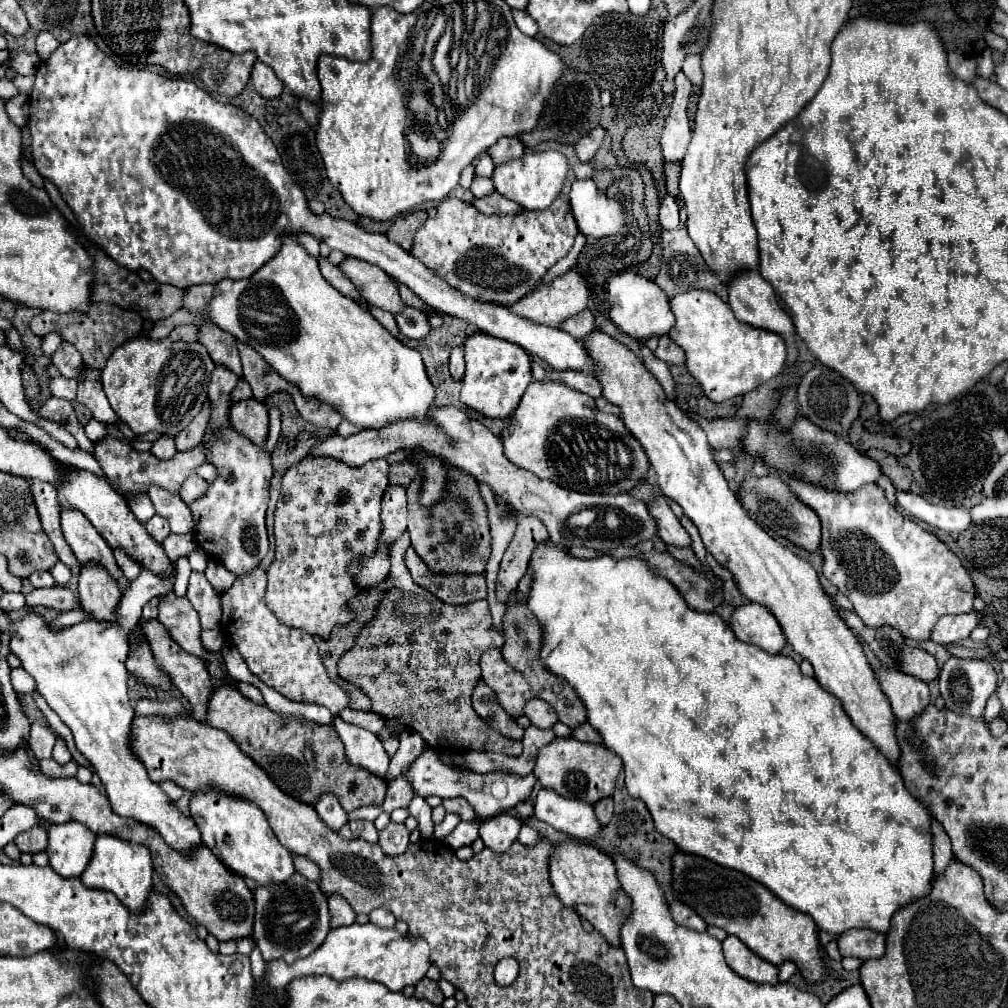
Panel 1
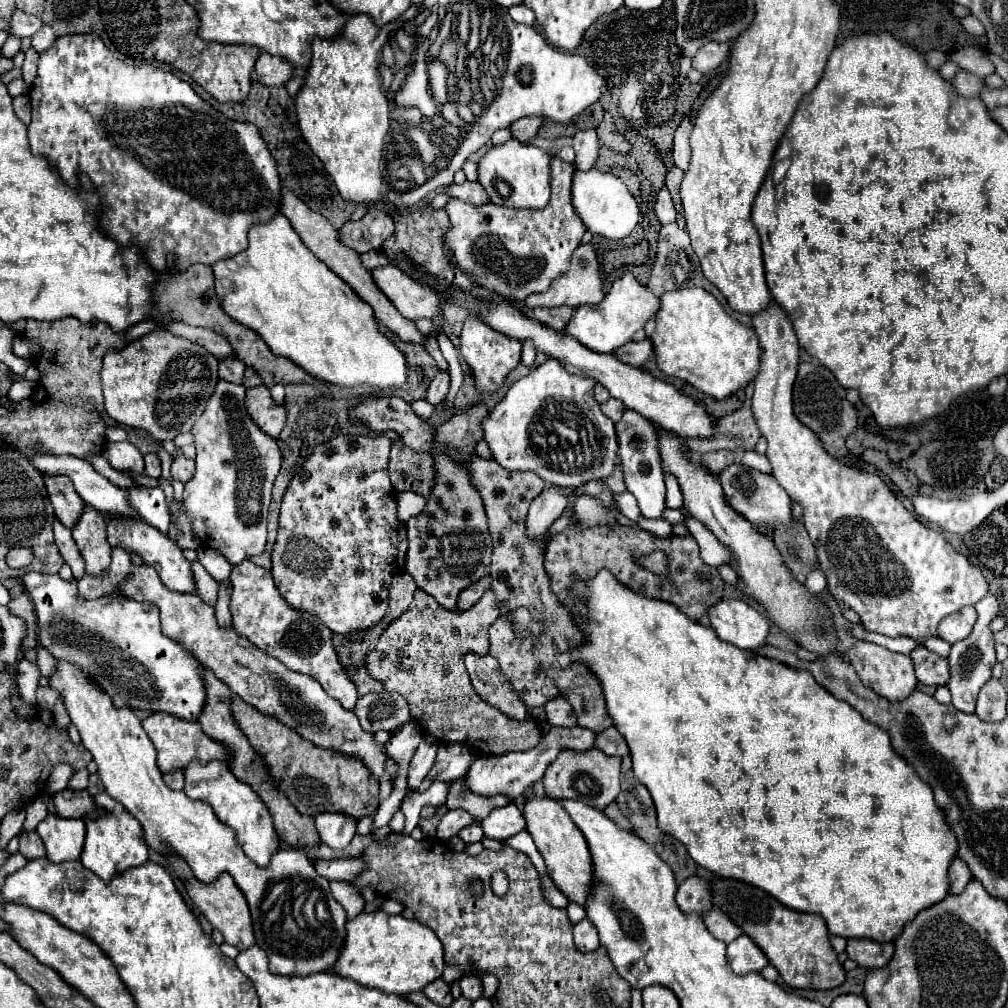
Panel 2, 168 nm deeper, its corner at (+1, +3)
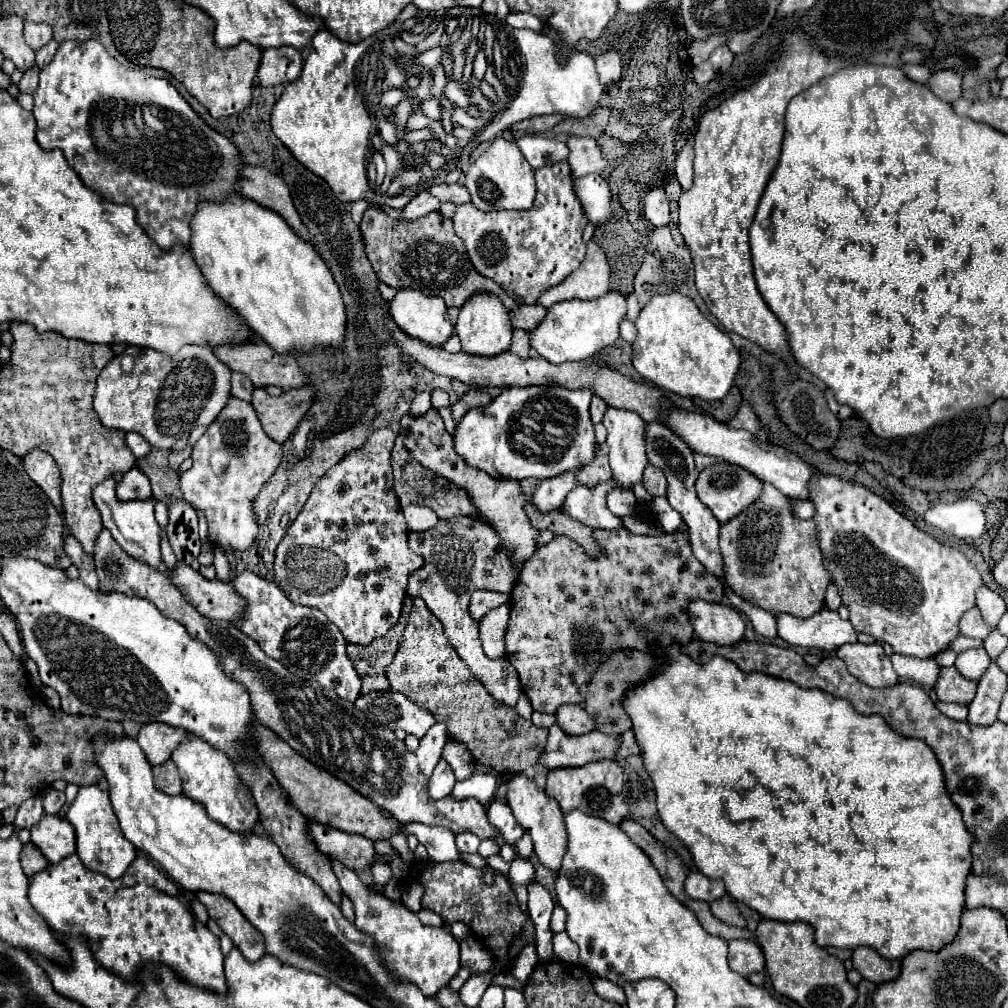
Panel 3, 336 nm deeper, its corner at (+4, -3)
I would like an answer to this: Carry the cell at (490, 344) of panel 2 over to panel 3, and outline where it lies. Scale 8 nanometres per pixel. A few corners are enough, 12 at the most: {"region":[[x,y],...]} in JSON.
{"region":[[494,293],[460,307],[464,351],[500,355],[512,339],[510,315]]}

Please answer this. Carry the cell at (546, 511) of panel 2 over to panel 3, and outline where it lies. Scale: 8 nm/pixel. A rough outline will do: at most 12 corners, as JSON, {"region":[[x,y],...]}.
{"region":[[572,471],[540,481],[536,509],[560,509],[576,483]]}

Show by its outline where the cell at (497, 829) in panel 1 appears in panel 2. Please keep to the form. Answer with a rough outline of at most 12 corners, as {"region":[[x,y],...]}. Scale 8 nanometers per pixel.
{"region":[[515,803],[481,821],[485,837],[505,841],[525,829]]}

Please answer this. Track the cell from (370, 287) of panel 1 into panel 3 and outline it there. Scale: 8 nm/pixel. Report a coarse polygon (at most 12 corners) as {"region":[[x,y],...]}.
{"region":[[400,289],[392,319],[406,335],[442,347],[454,335],[446,303]]}

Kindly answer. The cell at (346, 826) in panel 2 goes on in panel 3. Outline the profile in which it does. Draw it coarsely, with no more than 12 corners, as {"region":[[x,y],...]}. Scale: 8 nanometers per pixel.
{"region":[[332,861],[356,927],[384,965],[436,995],[460,969],[458,941]]}

